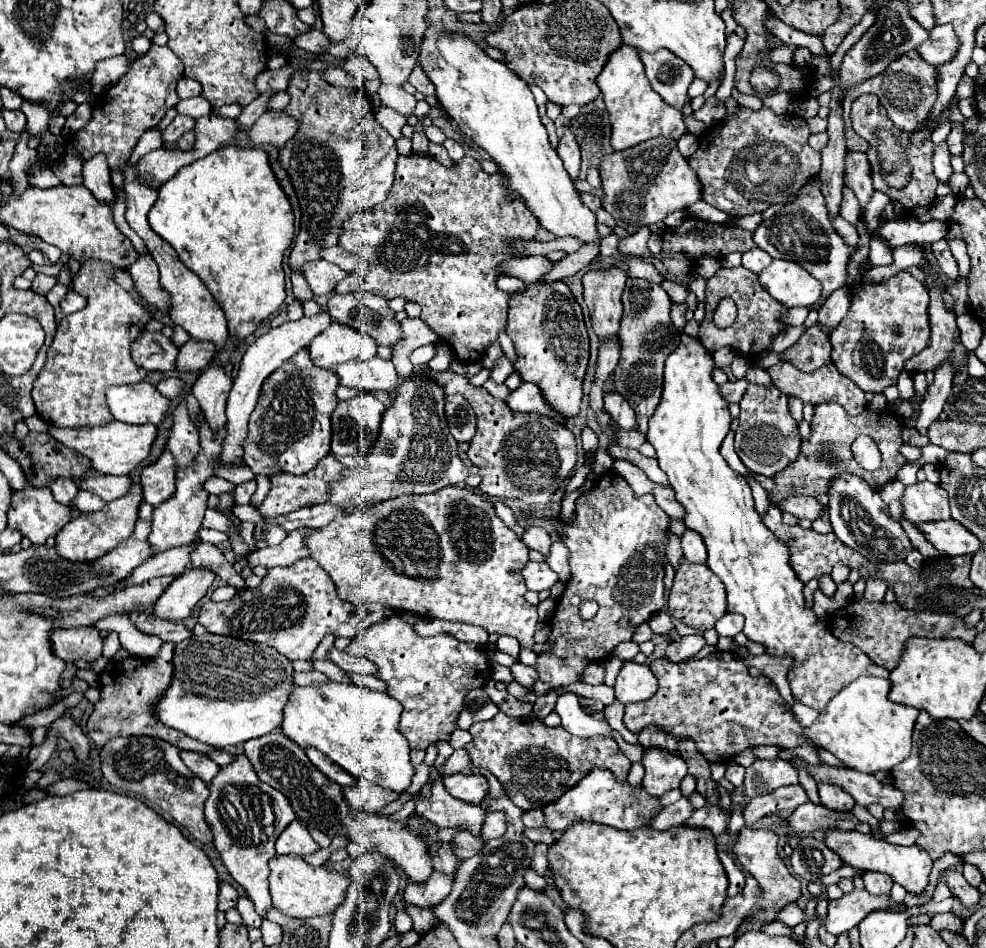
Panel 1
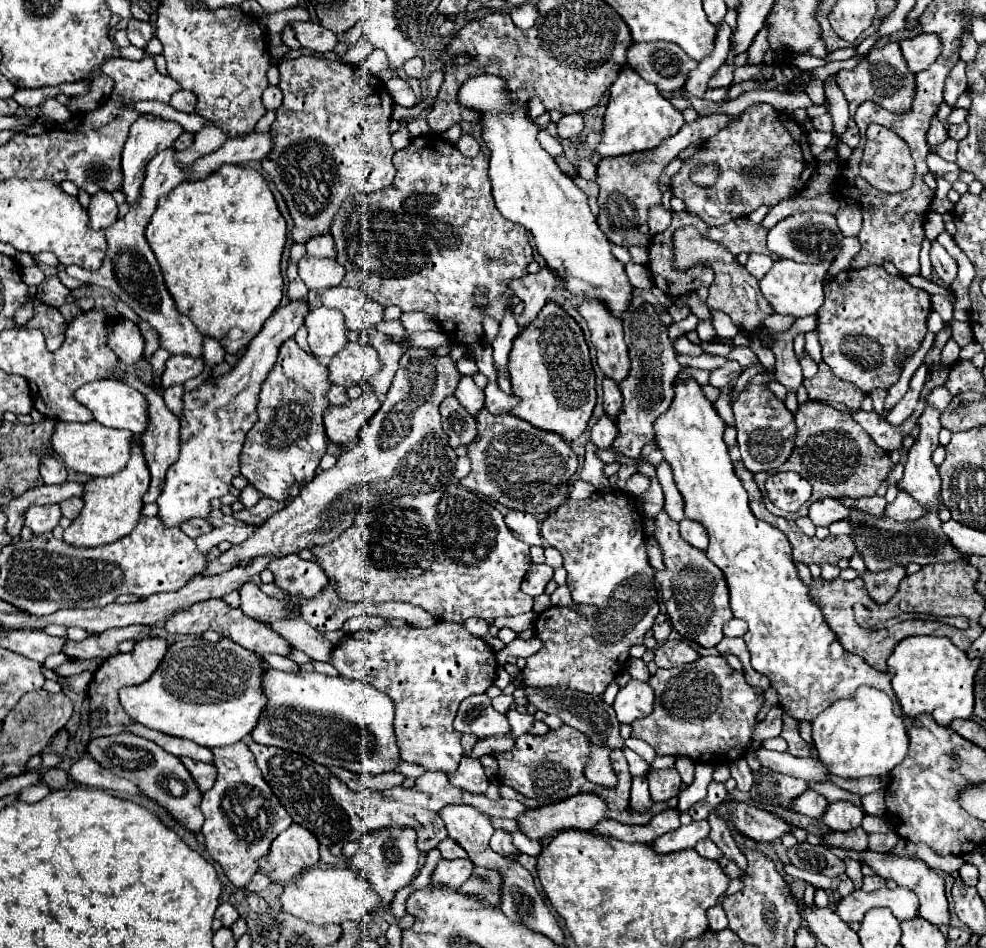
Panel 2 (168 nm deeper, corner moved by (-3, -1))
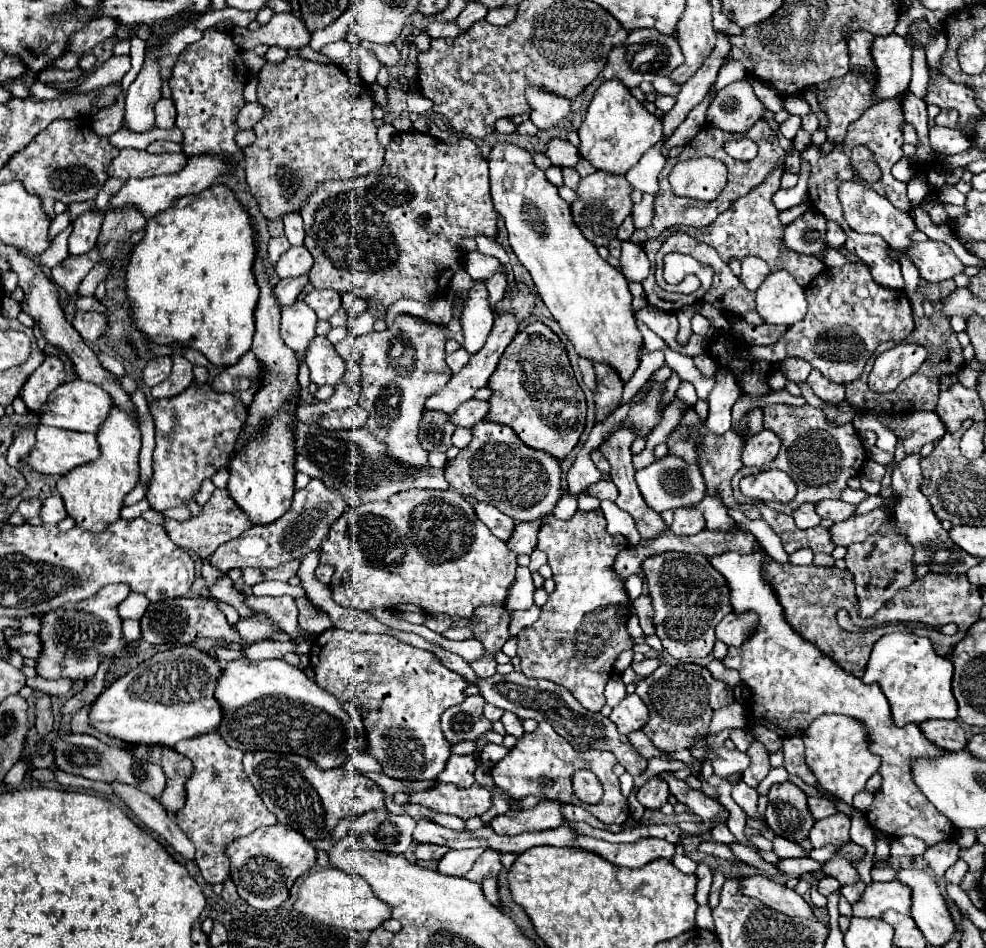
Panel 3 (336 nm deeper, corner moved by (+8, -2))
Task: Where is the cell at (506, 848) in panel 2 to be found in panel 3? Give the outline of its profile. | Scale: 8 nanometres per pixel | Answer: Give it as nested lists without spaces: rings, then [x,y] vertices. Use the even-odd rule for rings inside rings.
[[[491,848],[491,850],[485,850],[485,852],[477,858],[477,862],[475,862],[473,870],[467,874],[467,878],[481,884],[483,878],[497,876],[501,870],[503,870],[503,864],[501,864],[501,852]]]

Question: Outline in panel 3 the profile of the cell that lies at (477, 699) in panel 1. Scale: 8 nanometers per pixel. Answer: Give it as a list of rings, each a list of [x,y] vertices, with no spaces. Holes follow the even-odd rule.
[[[467,696],[463,704],[453,706],[441,716],[441,730],[451,744],[463,740],[477,740],[483,732],[491,730],[491,722],[483,716],[483,696]]]

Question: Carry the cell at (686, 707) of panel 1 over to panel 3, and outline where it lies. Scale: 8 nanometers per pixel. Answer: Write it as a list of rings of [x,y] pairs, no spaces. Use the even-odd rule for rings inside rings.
[[[683,662],[675,666],[661,664],[651,676],[637,682],[635,692],[649,708],[649,722],[641,728],[641,732],[661,752],[687,750],[699,738],[707,738],[713,714],[723,706],[735,702],[733,690],[725,682],[715,680],[705,666],[693,662]]]

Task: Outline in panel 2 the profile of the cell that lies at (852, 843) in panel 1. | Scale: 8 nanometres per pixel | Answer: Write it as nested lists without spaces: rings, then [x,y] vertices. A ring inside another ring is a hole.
[[[862,851],[860,853],[864,857],[864,863],[870,865],[880,877],[884,879],[894,879],[898,885],[910,889],[916,893],[918,901],[920,901],[920,911],[918,915],[926,921],[930,921],[936,927],[946,927],[950,925],[950,911],[948,911],[948,901],[944,895],[944,879],[932,871],[924,861],[920,859],[908,859],[908,857],[892,857],[886,853],[872,853],[872,851]]]

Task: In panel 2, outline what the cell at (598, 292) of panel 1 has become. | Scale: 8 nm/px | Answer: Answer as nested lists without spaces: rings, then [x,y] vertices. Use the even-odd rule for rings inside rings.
[[[582,301],[578,311],[588,323],[600,369],[616,383],[624,381],[630,373],[630,357],[624,343],[622,323],[606,309],[602,301]]]

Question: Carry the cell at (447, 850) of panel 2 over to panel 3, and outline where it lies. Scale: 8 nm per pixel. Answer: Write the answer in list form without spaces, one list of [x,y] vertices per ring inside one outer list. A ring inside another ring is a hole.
[[[417,844],[415,848],[415,856],[419,860],[441,860],[445,852],[449,852],[449,848],[437,844]]]

